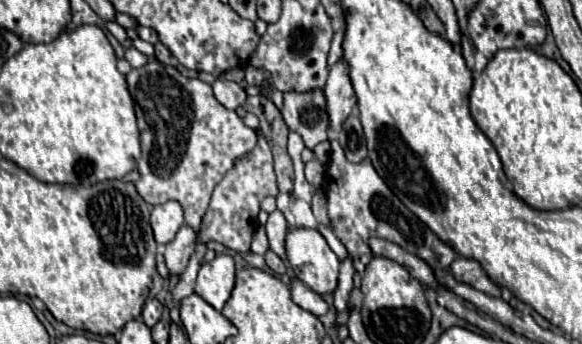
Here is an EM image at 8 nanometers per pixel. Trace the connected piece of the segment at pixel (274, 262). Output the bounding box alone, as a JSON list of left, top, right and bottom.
[266,251,286,275]

